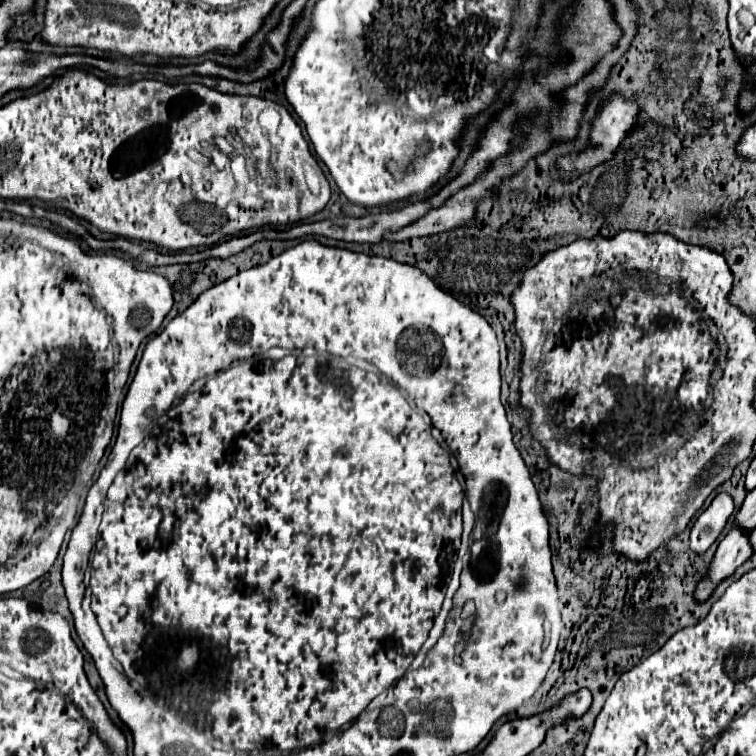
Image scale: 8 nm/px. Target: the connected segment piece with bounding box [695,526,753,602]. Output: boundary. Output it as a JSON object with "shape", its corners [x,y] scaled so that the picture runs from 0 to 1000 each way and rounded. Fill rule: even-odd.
{"shape":[[[970,696],[967,704],[954,714],[946,738],[938,749],[938,759],[933,762],[933,767],[922,775],[922,794],[933,794],[940,788],[940,783],[946,780],[946,775],[967,762],[993,733],[996,733],[996,722],[991,722],[991,701],[980,698],[980,696]]]}

